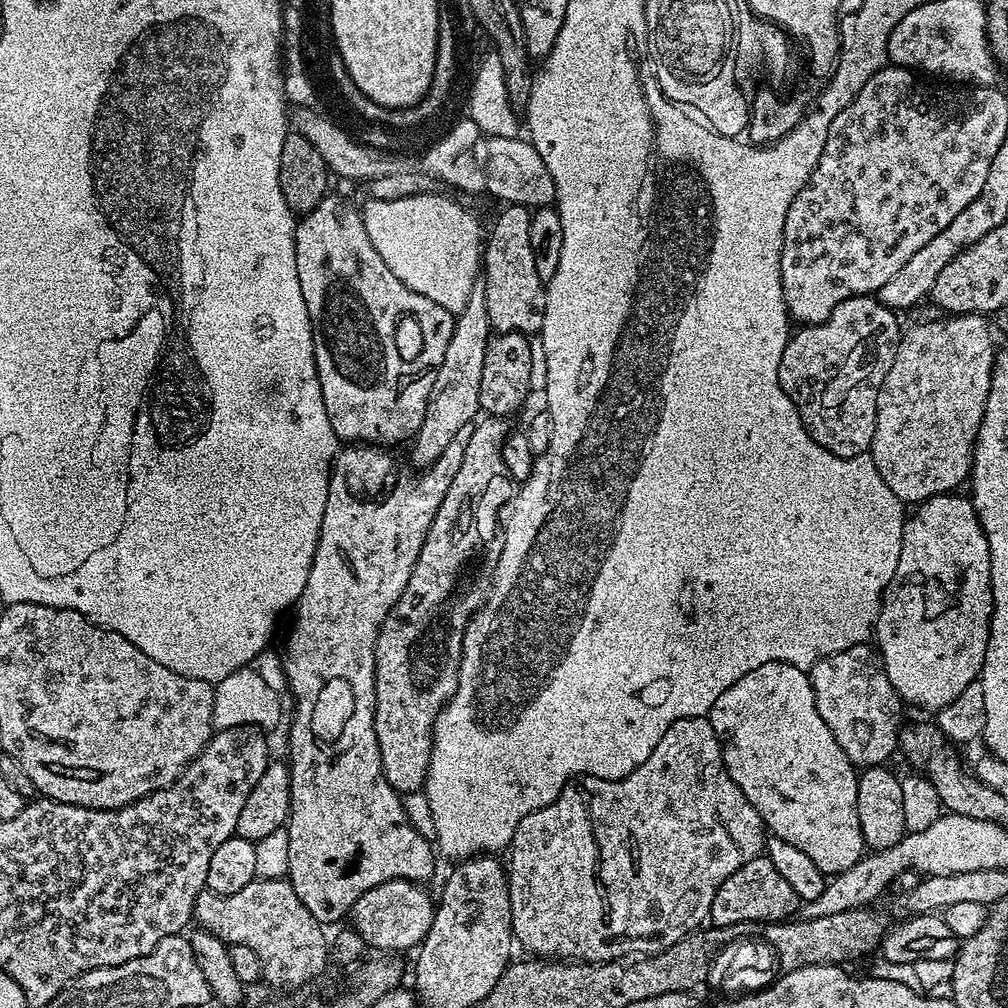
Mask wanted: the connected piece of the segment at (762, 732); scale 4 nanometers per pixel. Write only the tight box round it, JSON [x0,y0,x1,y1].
[706,662,866,874]

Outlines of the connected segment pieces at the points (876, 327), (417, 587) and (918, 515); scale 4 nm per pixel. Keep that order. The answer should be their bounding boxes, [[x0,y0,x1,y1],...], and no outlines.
[[778,295,902,458],[374,415,514,794],[874,494,992,710]]

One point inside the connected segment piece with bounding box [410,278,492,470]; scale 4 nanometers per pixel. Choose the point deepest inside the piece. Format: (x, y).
(454, 403)

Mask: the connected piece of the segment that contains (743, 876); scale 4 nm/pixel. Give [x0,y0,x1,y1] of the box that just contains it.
[709,856,800,927]

